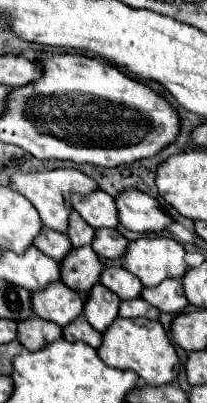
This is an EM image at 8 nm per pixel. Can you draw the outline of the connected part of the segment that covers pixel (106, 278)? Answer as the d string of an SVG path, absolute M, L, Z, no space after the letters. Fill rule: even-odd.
M107 267L107 271L103 271L101 283L113 293L117 293L123 301L135 299L135 297L139 299L143 291L143 283L139 283L139 279L123 267Z

